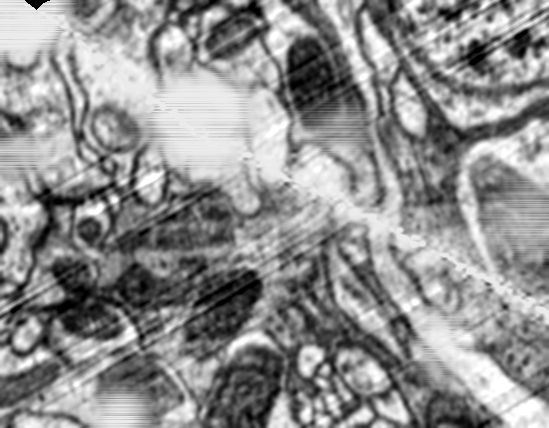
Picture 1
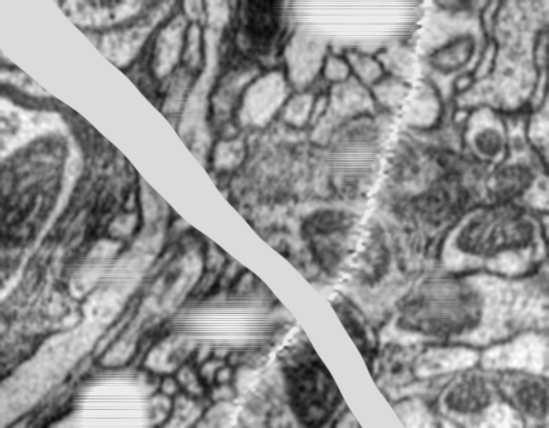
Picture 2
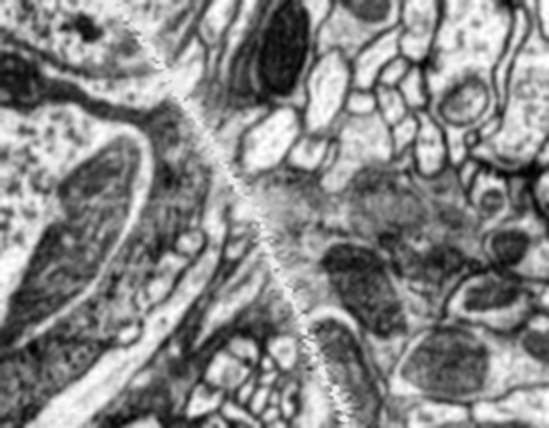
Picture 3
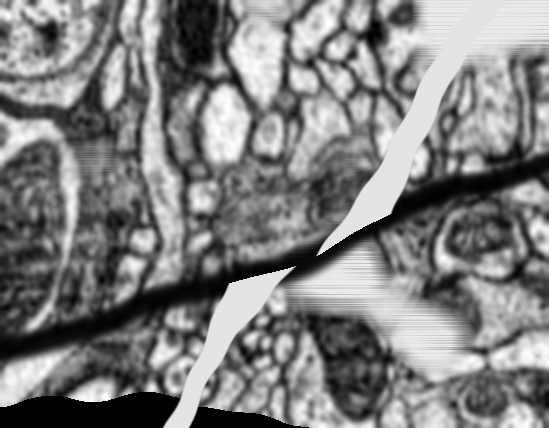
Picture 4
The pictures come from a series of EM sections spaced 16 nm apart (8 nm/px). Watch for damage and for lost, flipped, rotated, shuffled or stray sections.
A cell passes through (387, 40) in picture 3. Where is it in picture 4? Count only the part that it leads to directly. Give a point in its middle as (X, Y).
(323, 21)

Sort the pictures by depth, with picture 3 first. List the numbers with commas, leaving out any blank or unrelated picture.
3, 1, 4, 2

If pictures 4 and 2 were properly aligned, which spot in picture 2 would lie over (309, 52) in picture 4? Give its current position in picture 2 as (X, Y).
(344, 48)

